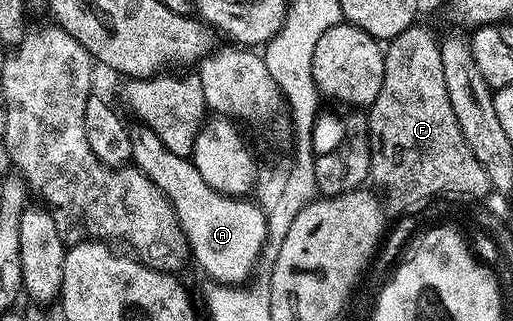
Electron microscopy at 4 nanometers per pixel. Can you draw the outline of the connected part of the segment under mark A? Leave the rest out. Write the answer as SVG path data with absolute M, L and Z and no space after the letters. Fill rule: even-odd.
M137 129L132 132L132 137L132 166L142 171L172 205L189 244L192 262L197 262L214 283L244 284L244 279L256 269L257 258L265 251L268 223L261 207L253 201L248 203L248 198L206 187L192 158L184 159L171 153L171 149L151 132ZM204 199L205 203L201 203Z

